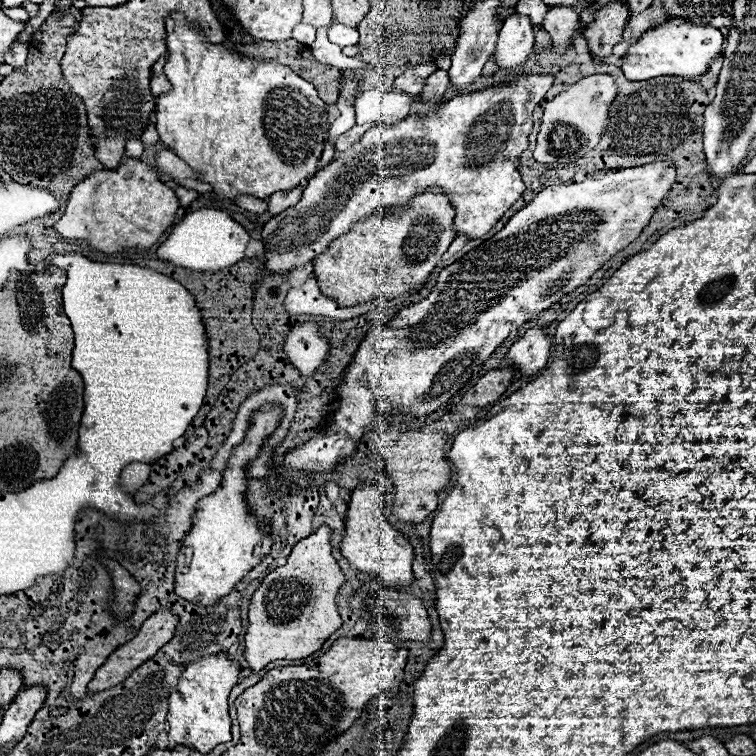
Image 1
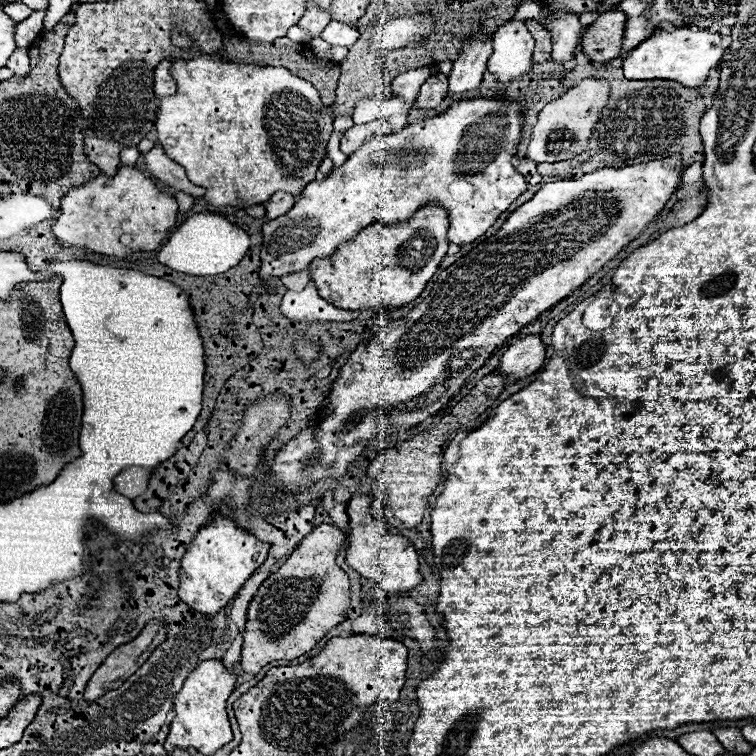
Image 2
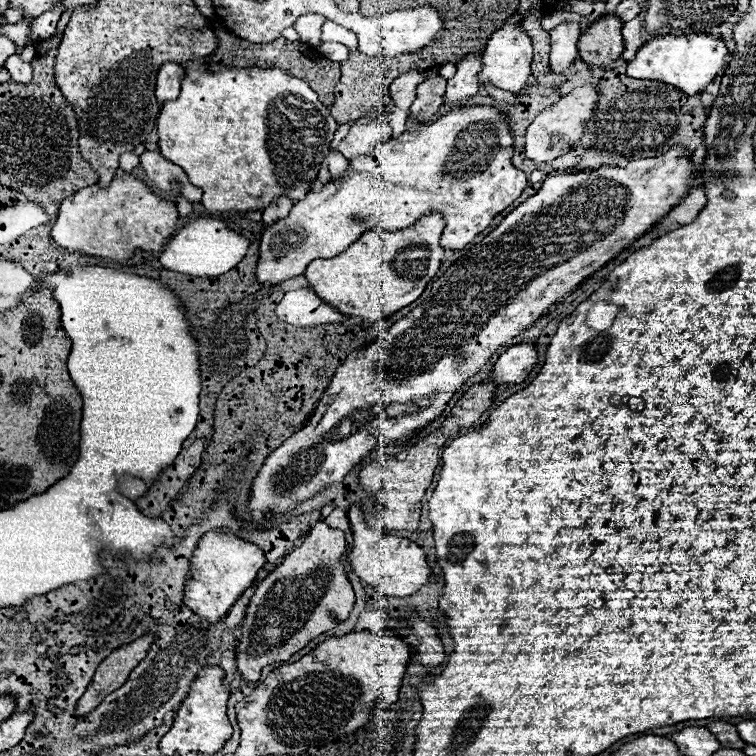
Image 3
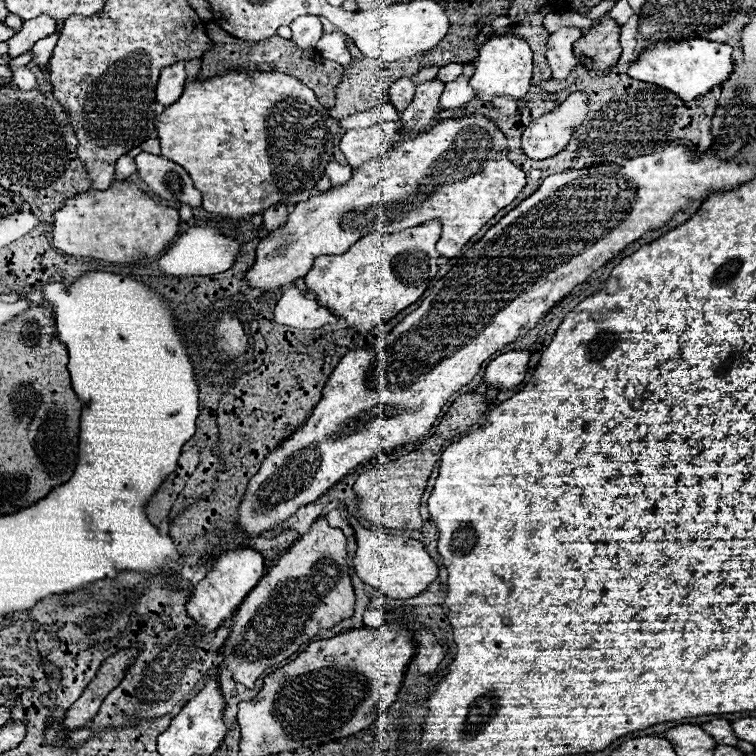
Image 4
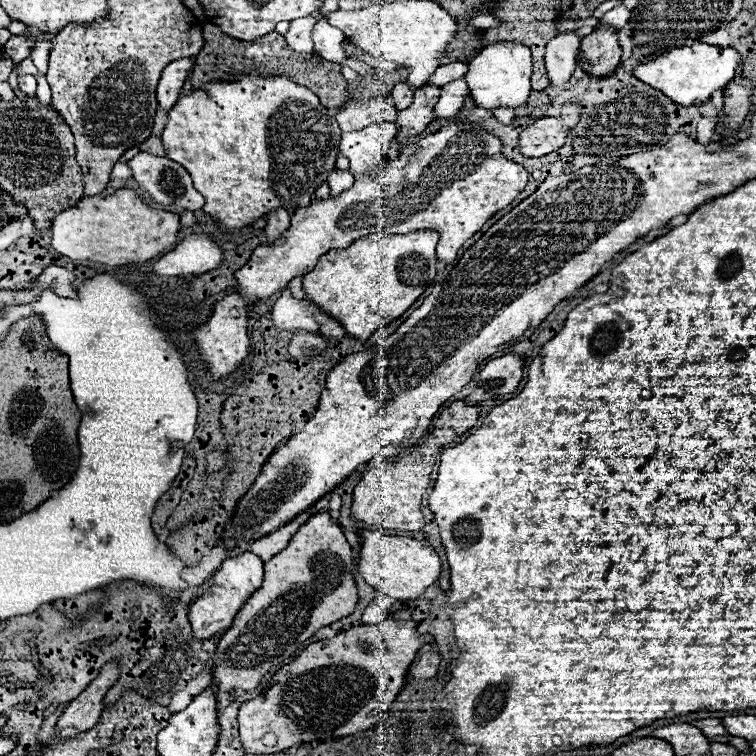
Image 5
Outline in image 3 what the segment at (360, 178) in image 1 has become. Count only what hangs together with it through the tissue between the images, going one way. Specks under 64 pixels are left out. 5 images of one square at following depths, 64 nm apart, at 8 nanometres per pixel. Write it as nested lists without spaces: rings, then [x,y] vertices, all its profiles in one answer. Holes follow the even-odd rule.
[[[492,106],[452,108],[436,122],[420,124],[396,138],[390,138],[374,148],[374,152],[350,160],[344,176],[322,186],[312,186],[306,198],[292,206],[288,218],[266,226],[260,238],[260,260],[256,266],[256,278],[262,284],[278,284],[292,276],[300,276],[312,260],[336,256],[346,246],[356,242],[356,238],[360,238],[366,230],[378,226],[386,230],[406,228],[422,218],[422,214],[428,214],[432,210],[442,212],[446,220],[440,244],[446,250],[462,250],[524,192],[528,176],[512,166],[512,154],[514,136],[508,126],[506,114]]]

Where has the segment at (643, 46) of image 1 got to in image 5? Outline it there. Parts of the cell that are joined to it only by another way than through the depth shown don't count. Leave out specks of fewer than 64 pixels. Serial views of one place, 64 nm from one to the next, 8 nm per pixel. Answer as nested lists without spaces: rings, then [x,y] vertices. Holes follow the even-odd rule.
[[[694,42],[692,46],[682,46],[682,48],[672,48],[668,52],[662,52],[654,60],[646,64],[638,64],[632,74],[662,90],[668,98],[678,102],[680,106],[690,106],[694,102],[704,102],[712,96],[716,90],[724,90],[726,84],[734,78],[734,72],[740,66],[740,54],[734,48],[722,48],[722,46],[712,46],[706,42]]]

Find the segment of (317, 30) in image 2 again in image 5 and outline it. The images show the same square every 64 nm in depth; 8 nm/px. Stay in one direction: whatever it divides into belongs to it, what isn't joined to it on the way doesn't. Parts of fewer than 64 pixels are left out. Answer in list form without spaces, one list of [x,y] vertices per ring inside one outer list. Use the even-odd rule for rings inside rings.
[[[306,16],[306,18],[296,18],[290,22],[290,30],[284,36],[288,46],[292,50],[300,50],[300,52],[314,52],[314,42],[312,42],[312,30],[318,22],[314,16]]]

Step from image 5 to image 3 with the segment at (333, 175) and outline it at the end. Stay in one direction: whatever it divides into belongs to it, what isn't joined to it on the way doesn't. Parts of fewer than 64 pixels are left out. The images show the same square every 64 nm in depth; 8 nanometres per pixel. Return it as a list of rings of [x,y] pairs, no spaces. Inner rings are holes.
[[[330,148],[330,154],[326,156],[326,160],[328,160],[328,168],[330,168],[332,178],[340,178],[340,176],[346,172],[348,160],[346,160],[338,150],[332,150],[332,148]]]

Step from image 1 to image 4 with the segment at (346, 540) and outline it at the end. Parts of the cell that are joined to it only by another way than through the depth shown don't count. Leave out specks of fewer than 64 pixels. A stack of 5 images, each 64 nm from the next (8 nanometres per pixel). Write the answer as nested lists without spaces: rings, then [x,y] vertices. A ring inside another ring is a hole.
[[[356,516],[348,518],[354,536],[356,536],[356,554],[354,554],[354,568],[356,574],[362,578],[362,582],[378,588],[390,598],[414,598],[422,590],[432,584],[432,580],[438,576],[438,568],[430,554],[426,552],[424,544],[418,540],[398,540],[400,536],[390,536],[382,532],[374,532],[370,528],[364,528]]]

